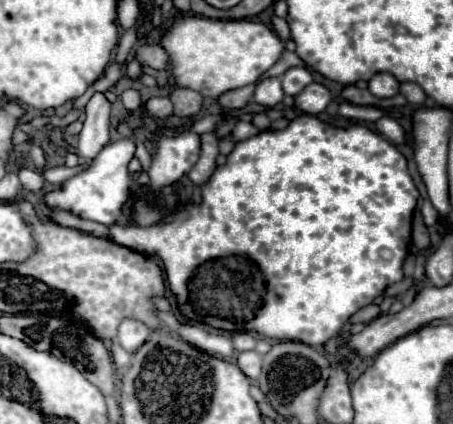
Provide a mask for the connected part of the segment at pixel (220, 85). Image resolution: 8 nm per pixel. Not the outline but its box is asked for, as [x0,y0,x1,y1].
[160,16,284,98]

